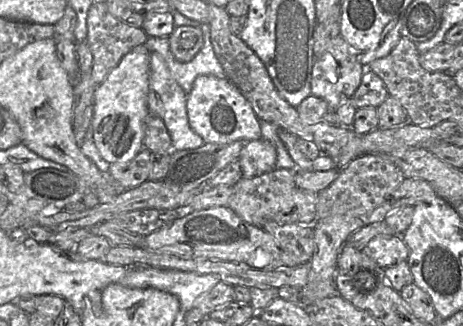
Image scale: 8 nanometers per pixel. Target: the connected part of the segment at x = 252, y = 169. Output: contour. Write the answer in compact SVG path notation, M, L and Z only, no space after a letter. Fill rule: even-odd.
M247 141L238 158L243 177L253 178L276 169L276 157L276 149L269 141Z

